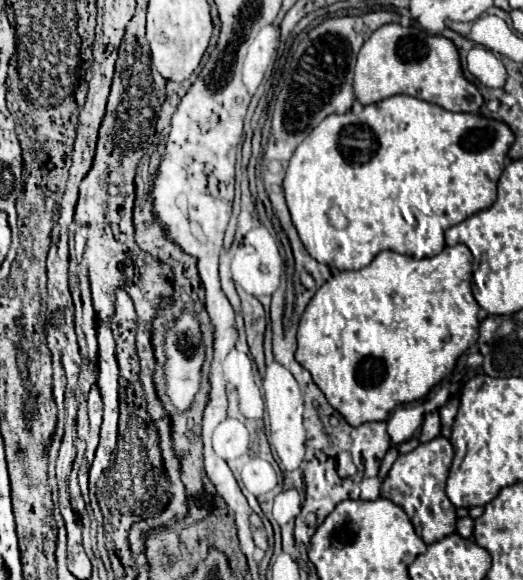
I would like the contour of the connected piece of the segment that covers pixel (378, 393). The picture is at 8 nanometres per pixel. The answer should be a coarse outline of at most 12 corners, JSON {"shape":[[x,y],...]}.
{"shape":[[468,246],[332,276],[296,360],[350,426],[476,344]]}

